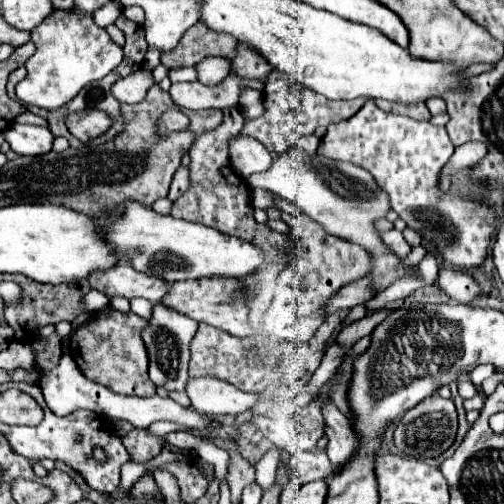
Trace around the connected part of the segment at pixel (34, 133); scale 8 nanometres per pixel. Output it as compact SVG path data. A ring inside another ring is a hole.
M12 123L4 131L6 141L18 155L44 155L52 149L54 135L46 127Z

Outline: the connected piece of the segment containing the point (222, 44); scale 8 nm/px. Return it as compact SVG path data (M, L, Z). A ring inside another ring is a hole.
M198 21L194 27L190 27L184 37L178 41L178 45L172 51L164 51L160 55L162 65L168 69L178 67L194 67L198 61L210 55L230 57L236 51L236 39L226 33L210 31L202 21Z

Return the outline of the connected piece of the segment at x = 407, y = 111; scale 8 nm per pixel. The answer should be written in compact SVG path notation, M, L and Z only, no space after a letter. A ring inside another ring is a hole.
M392 103L392 113L398 113L398 115L406 115L406 117L412 117L412 119L418 119L418 121L428 121L430 119L430 111L424 103L418 103L414 107L402 107L400 103Z

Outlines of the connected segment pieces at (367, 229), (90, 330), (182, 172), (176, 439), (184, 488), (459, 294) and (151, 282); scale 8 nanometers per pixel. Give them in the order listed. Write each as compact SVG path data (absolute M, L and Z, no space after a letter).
M290 147L288 151L274 157L274 165L268 171L250 175L248 185L268 189L268 191L296 203L298 207L304 209L304 213L308 217L318 221L328 233L366 247L366 251L370 251L372 263L374 263L370 277L378 291L386 289L396 279L414 271L414 267L404 269L402 259L398 259L394 253L388 251L388 247L384 247L382 237L374 227L374 219L380 219L386 215L386 211L390 209L390 201L386 199L386 193L378 191L378 185L374 185L372 175L368 171L364 171L362 167L326 159L320 155L310 157L310 155L304 155L302 151L298 151L298 147Z
M112 307L102 309L74 331L74 335L70 337L70 355L88 379L106 385L114 393L152 397L156 391L146 371L148 359L140 337L142 327L146 327L146 319L130 311L120 313Z
M180 165L178 171L174 173L174 179L172 179L172 185L170 185L170 191L168 191L168 199L176 201L188 189L190 189L190 171L188 171L186 165Z
M184 431L168 433L164 437L164 441L172 447L178 447L178 449L194 449L194 445L196 445L196 437L192 437L190 433L184 433Z
M188 457L184 461L174 461L174 463L166 463L166 465L148 469L148 471L144 471L144 475L154 475L156 469L168 471L168 473L172 473L178 479L180 497L182 497L184 503L198 501L206 493L210 481L214 479L214 475L208 475L202 469L202 461L196 459L196 457Z
M444 267L438 275L438 287L450 295L456 303L470 303L480 297L478 283L464 271Z
M118 265L110 271L98 271L98 275L88 277L90 287L96 291L112 295L122 295L126 299L144 297L152 303L158 303L164 299L164 295L170 291L170 283L164 279L138 273L132 265Z

